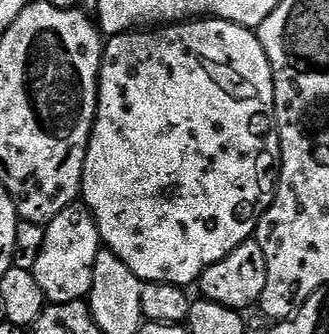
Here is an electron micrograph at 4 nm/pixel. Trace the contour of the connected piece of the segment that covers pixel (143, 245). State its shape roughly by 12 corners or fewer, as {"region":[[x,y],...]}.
{"region":[[115,35],[80,196],[143,282],[257,233],[282,162],[265,43]]}

